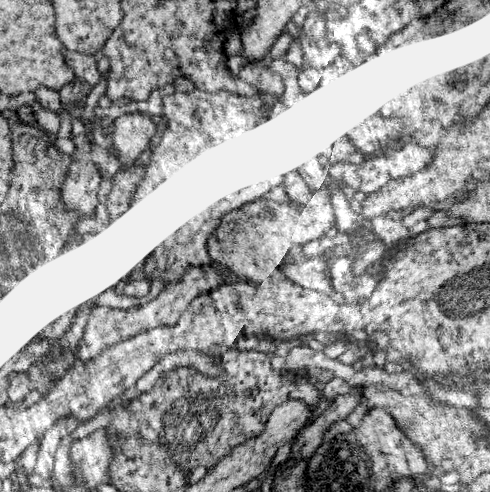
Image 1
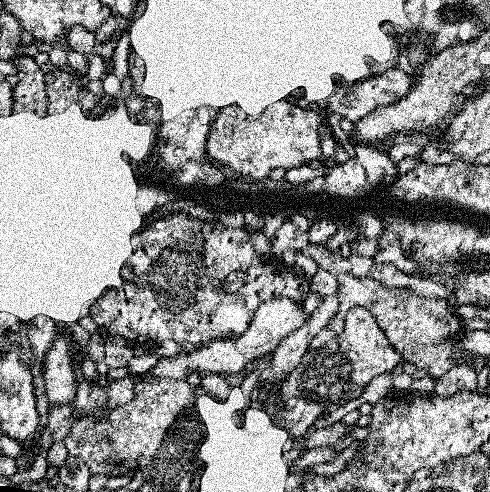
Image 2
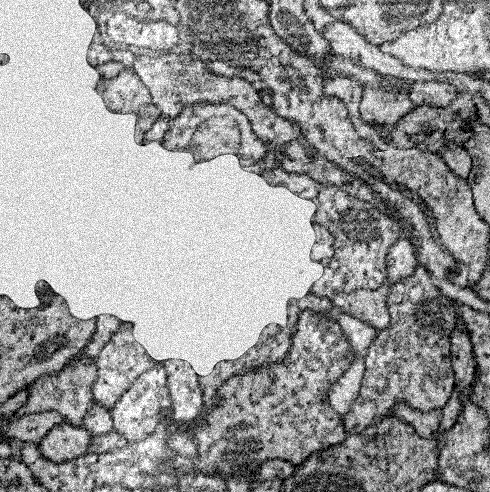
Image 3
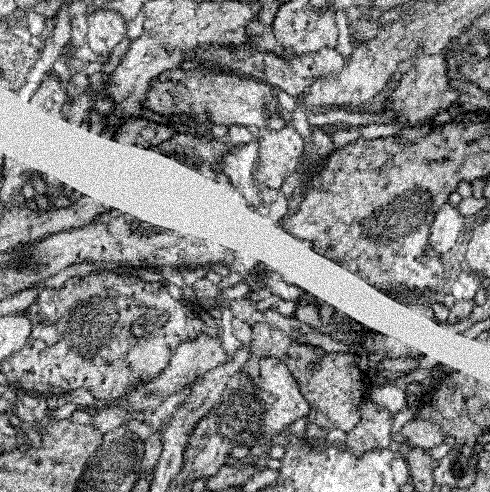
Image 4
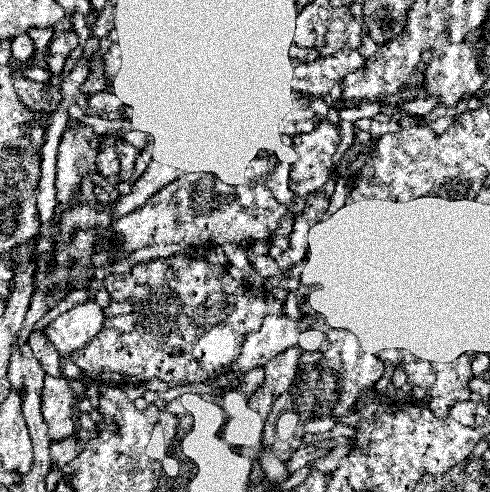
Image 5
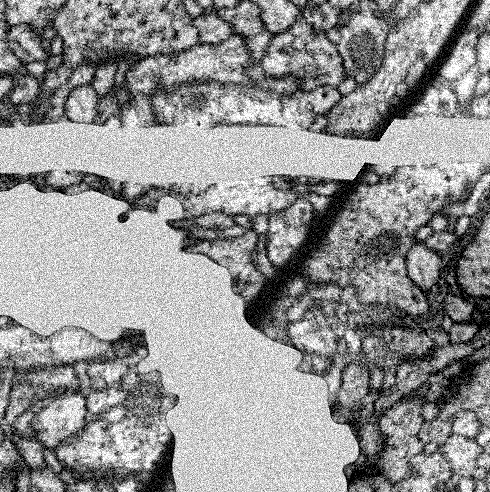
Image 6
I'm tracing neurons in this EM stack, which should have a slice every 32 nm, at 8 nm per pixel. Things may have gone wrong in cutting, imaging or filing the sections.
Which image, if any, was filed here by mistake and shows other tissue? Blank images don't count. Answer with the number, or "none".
3

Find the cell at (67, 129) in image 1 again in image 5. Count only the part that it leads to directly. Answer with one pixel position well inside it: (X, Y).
(56, 63)

